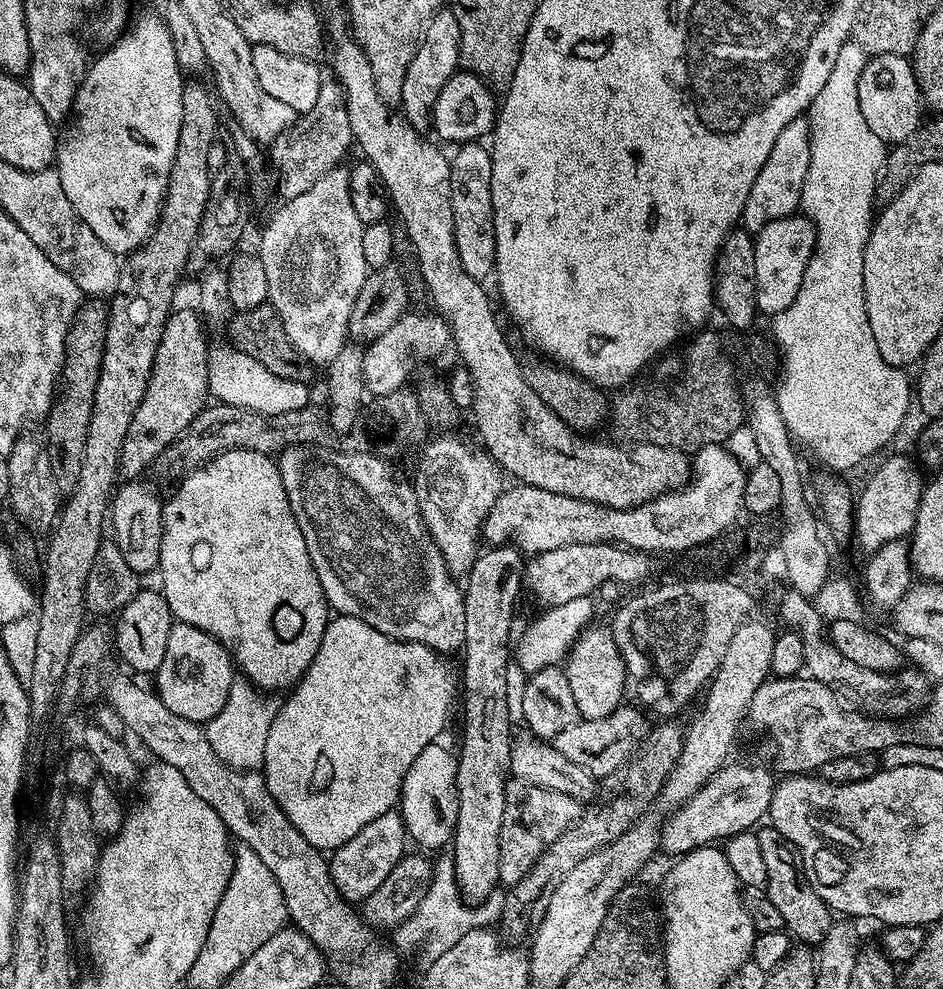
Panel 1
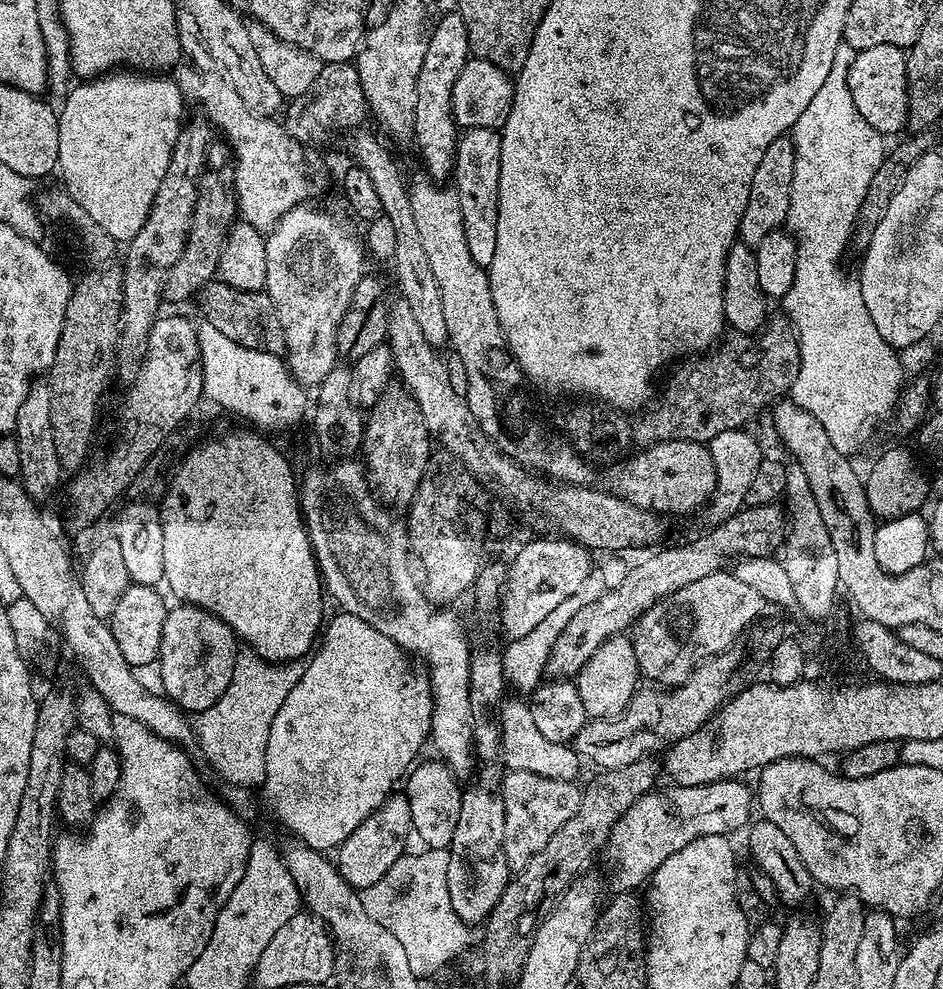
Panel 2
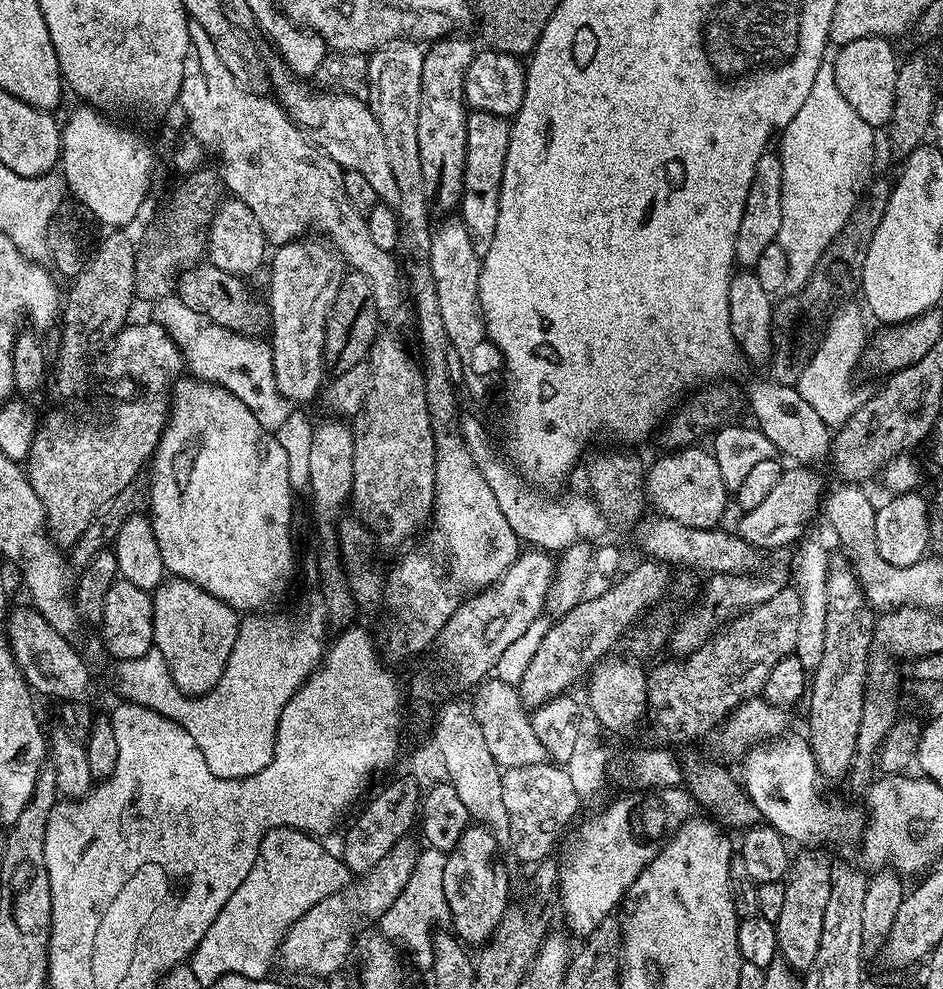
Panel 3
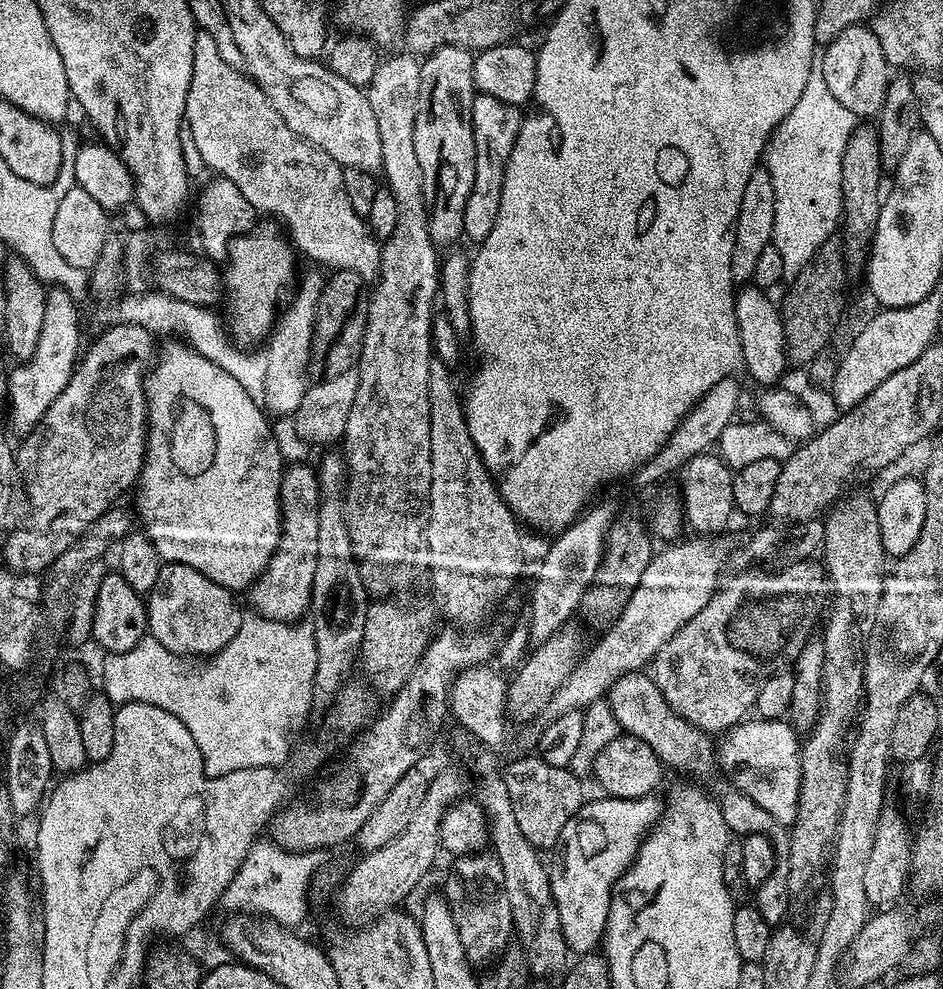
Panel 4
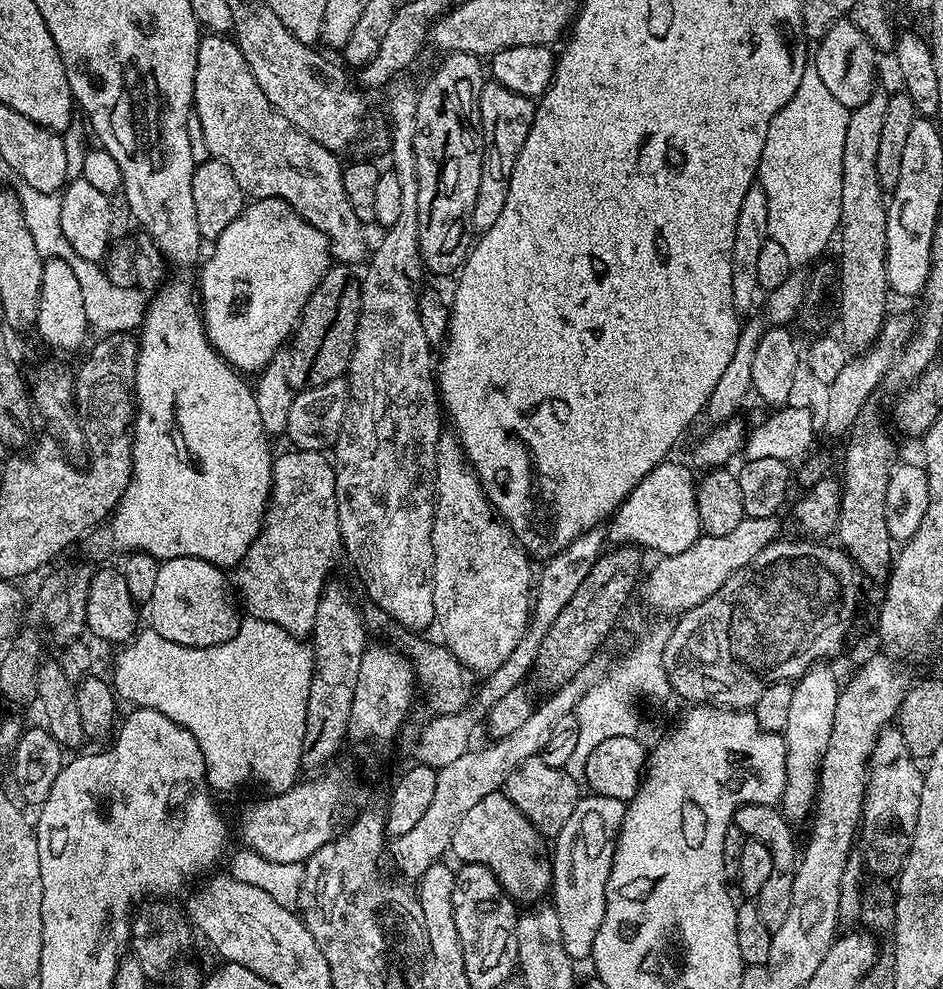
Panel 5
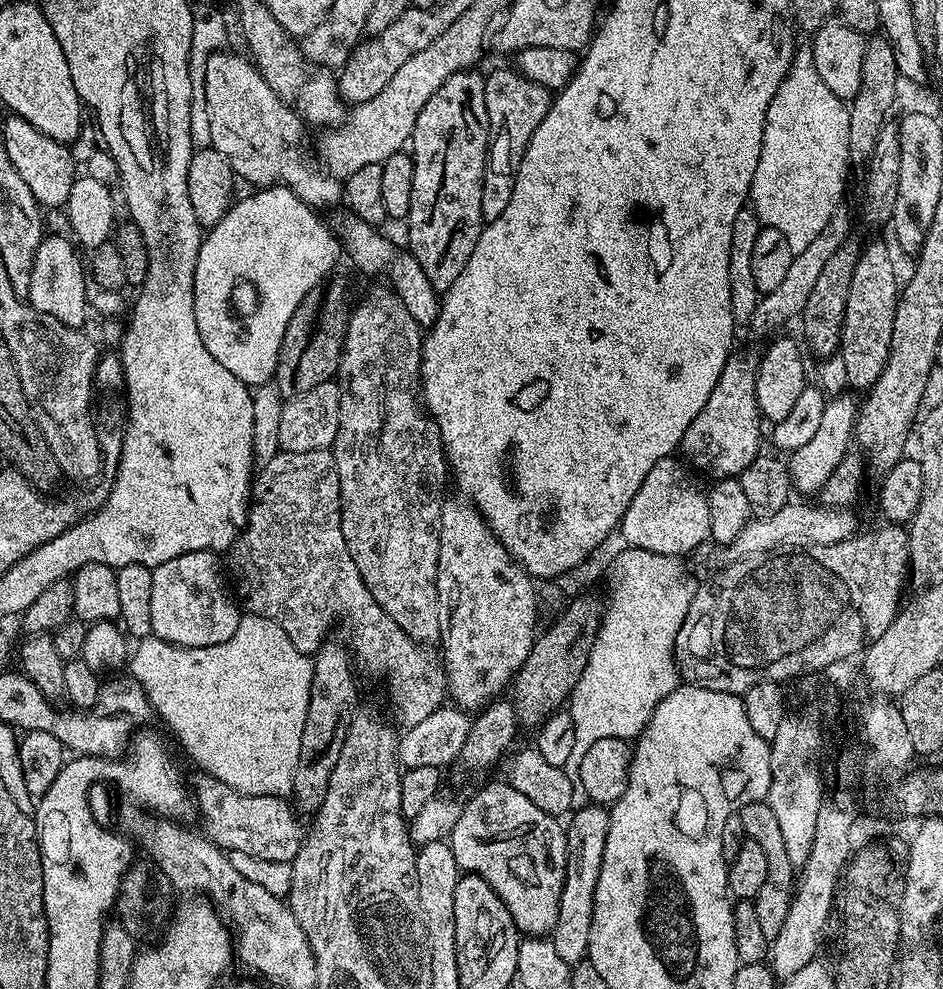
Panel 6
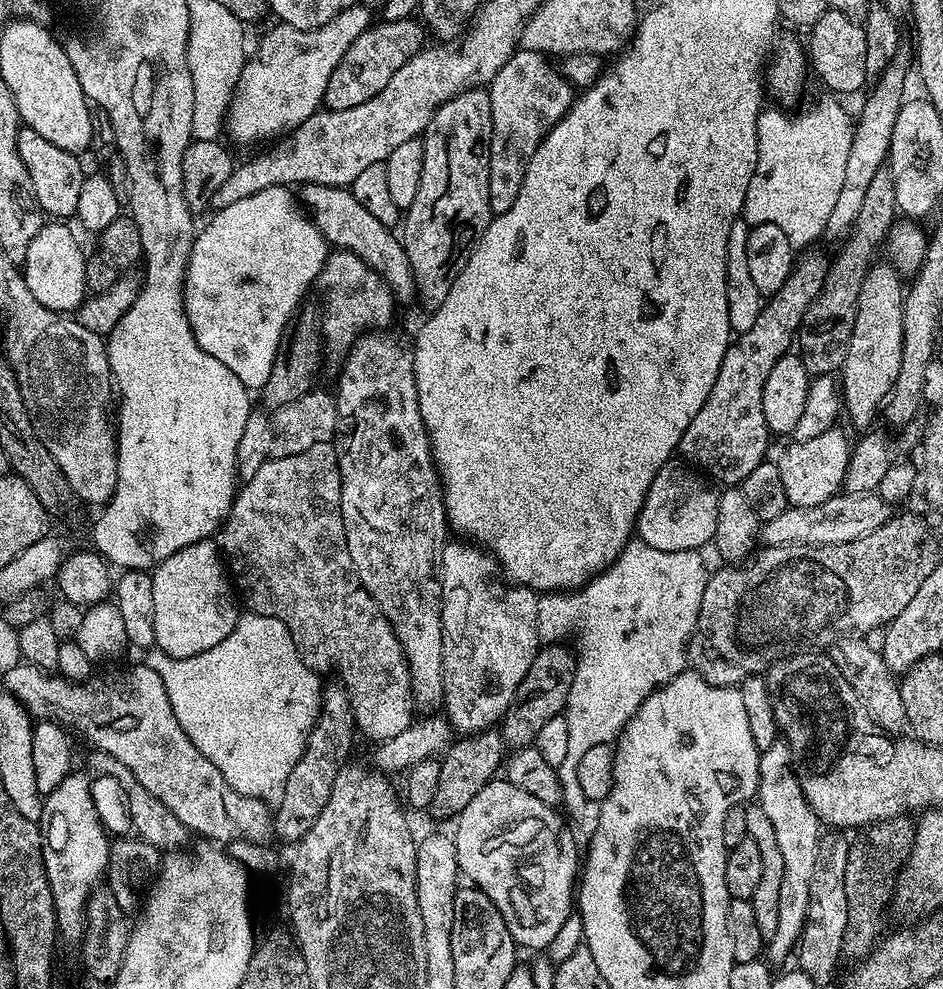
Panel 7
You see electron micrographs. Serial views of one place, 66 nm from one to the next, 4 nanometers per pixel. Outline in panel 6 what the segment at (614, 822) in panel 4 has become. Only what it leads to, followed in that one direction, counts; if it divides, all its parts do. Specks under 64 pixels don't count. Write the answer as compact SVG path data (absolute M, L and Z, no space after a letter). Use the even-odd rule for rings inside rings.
M591 802L585 805L585 808L577 807L566 824L566 878L562 886L562 898L558 904L558 918L550 933L562 962L570 966L581 963L588 954L590 926L594 914L594 890L598 884L598 870L602 866L602 854L608 833L609 809Z

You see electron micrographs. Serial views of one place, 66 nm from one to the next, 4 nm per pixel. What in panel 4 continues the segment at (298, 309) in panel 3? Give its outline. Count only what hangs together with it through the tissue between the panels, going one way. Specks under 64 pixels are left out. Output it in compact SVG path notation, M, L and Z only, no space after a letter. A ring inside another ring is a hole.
M308 272L305 276L303 273L299 277L298 283L295 285L295 288L297 287L296 293L293 294L288 309L286 309L286 304L283 311L279 313L274 325L274 331L266 341L267 371L265 396L262 404L276 418L291 416L296 413L298 406L302 406L302 398L306 398L310 387L308 363L311 365L314 360L316 315L318 314L318 306L326 283L325 273L320 272Z

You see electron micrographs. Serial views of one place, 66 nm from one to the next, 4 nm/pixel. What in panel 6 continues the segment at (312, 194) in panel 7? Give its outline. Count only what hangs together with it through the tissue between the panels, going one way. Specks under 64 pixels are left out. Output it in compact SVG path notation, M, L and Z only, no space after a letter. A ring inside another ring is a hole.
M348 214L345 220L340 220L334 224L334 232L338 237L346 256L356 263L356 268L360 272L365 272L368 276L385 276L387 283L393 292L398 294L402 306L410 310L410 318L418 322L421 329L427 330L438 318L440 313L441 297L430 286L430 278L426 278L426 273L422 271L422 266L412 257L411 252L395 248L386 237L380 233L381 229L375 224L367 224L362 218Z

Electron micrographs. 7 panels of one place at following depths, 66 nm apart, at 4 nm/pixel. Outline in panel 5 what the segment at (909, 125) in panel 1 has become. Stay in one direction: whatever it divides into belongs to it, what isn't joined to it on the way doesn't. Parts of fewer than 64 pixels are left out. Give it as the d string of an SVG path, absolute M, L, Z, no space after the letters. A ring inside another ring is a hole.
M848 18L838 21L814 48L814 63L826 90L830 90L830 94L834 94L834 98L838 98L838 102L850 110L862 106L862 102L872 96L872 83L876 80L876 59L878 53L866 34L862 34L862 30L858 30L858 26L854 26Z

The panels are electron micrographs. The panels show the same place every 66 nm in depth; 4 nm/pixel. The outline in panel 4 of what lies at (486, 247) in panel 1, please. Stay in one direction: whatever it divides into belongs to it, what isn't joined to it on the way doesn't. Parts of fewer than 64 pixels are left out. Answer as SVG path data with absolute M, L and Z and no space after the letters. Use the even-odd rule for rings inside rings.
M477 95L472 101L472 129L474 130L474 146L476 147L476 173L474 174L474 186L470 198L466 200L464 211L464 236L473 240L473 245L478 246L494 230L494 222L498 222L498 206L502 206L502 182L504 171L508 165L510 154L514 150L514 142L520 133L522 112L519 107L508 105L498 98L485 95Z

